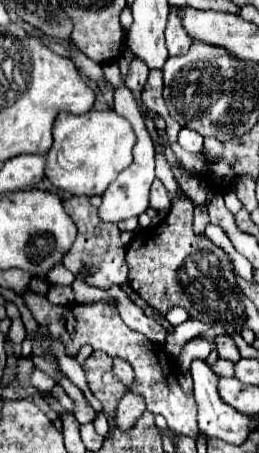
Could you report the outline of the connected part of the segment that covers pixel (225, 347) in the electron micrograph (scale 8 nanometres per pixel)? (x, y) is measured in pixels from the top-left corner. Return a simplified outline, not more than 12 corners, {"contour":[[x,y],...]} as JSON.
{"contour":[[228,335],[216,337],[220,359],[240,359],[238,347]]}

